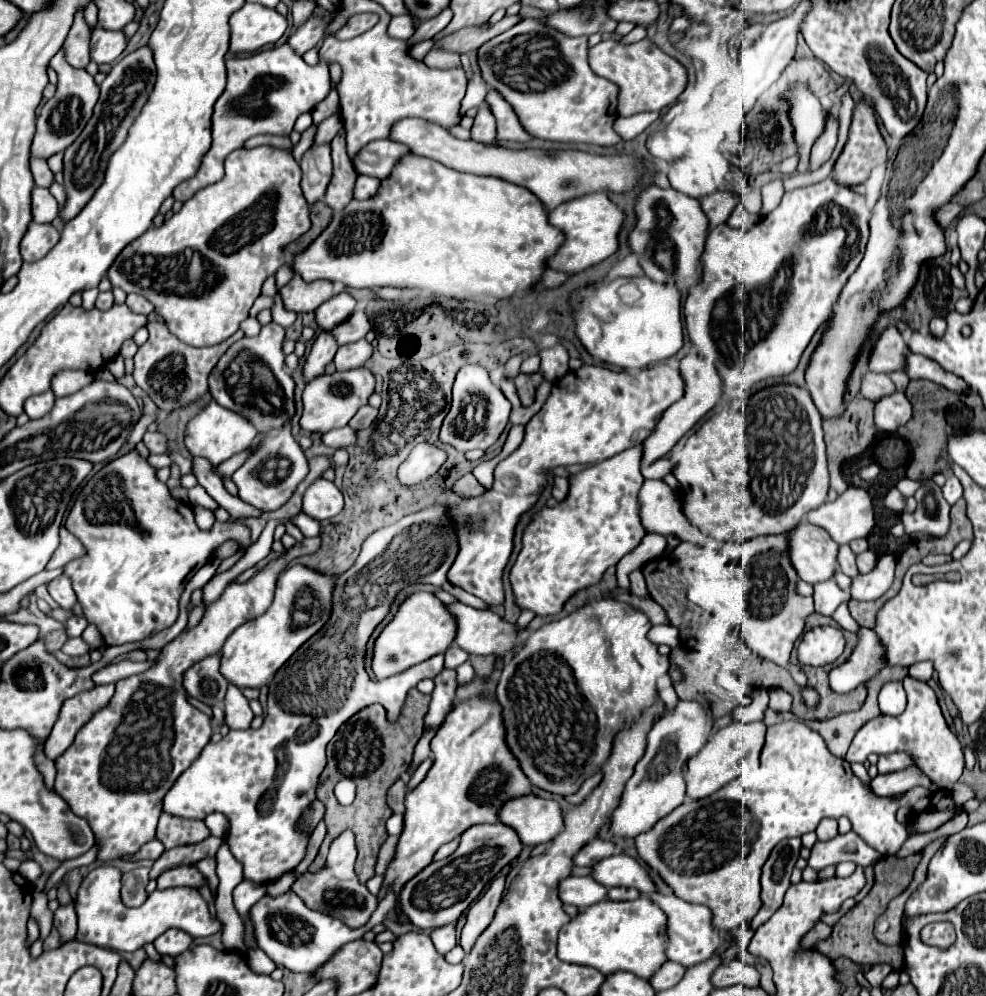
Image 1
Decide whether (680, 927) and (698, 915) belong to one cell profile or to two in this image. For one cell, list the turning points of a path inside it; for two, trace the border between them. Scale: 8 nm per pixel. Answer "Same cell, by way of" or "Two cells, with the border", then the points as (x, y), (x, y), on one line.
Same cell, by way of (686, 917)

